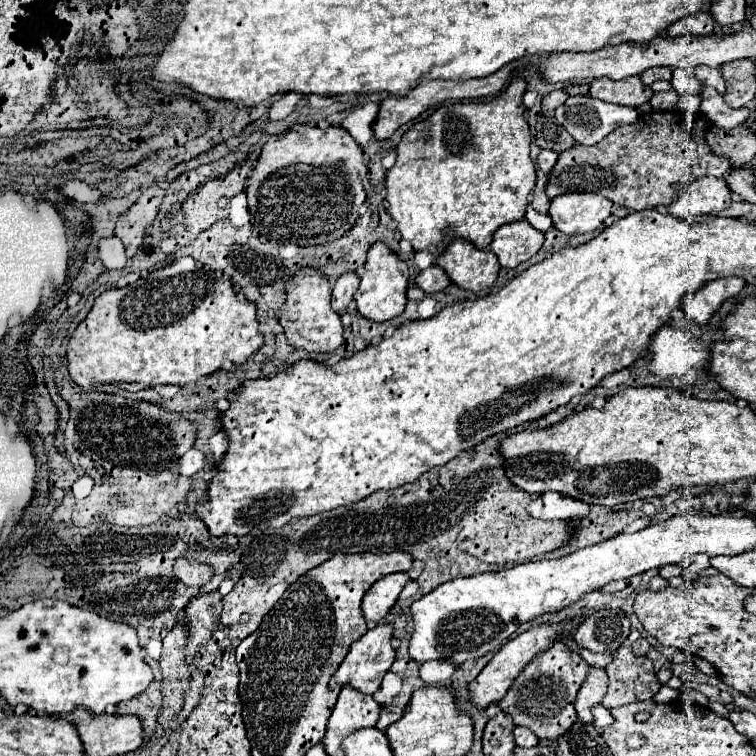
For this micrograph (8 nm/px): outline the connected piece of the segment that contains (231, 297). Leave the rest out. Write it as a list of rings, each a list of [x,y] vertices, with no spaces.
[[[181,257],[123,289],[103,291],[95,299],[95,305],[85,321],[79,323],[69,339],[67,369],[71,379],[85,391],[101,383],[113,383],[127,391],[139,391],[159,383],[187,385],[221,369],[223,361],[245,363],[253,353],[259,351],[263,341],[265,339],[259,333],[257,305],[249,299],[241,299],[231,281],[217,279],[213,273],[197,269],[193,257]]]

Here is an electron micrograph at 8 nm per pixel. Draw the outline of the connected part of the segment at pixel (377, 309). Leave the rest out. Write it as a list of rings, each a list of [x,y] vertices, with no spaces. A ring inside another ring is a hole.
[[[375,243],[367,253],[365,263],[365,275],[361,277],[361,285],[355,293],[357,311],[369,319],[369,321],[389,321],[393,317],[399,317],[407,303],[407,285],[409,285],[409,269],[407,263],[401,261],[387,245]]]

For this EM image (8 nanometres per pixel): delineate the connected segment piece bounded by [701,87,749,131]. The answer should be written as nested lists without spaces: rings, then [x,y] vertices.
[[[703,87],[701,89],[701,113],[717,127],[731,131],[737,125],[745,123],[749,117],[749,109],[747,107],[739,107],[733,109],[725,103],[725,99],[717,93],[717,89],[713,87]]]

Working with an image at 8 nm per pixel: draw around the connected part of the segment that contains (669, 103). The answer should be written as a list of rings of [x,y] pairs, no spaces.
[[[673,89],[671,91],[665,91],[665,93],[655,93],[649,103],[651,103],[653,111],[669,111],[677,103],[677,93]]]

